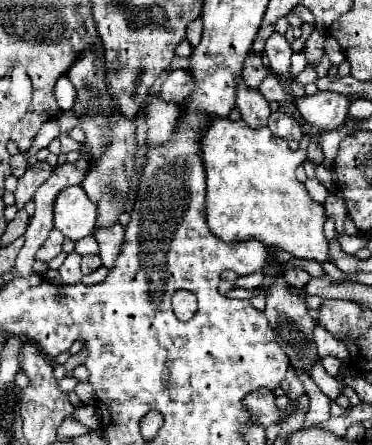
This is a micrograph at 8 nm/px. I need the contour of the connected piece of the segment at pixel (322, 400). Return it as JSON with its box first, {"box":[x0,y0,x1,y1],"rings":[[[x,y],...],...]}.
{"box":[295,370,331,428],"rings":[[[295,370],[297,378],[303,382],[305,392],[309,396],[309,412],[307,412],[307,420],[305,420],[305,428],[313,426],[313,424],[321,424],[321,420],[329,420],[329,404],[331,400],[317,388],[317,384],[309,378],[309,374],[305,370]]]}

